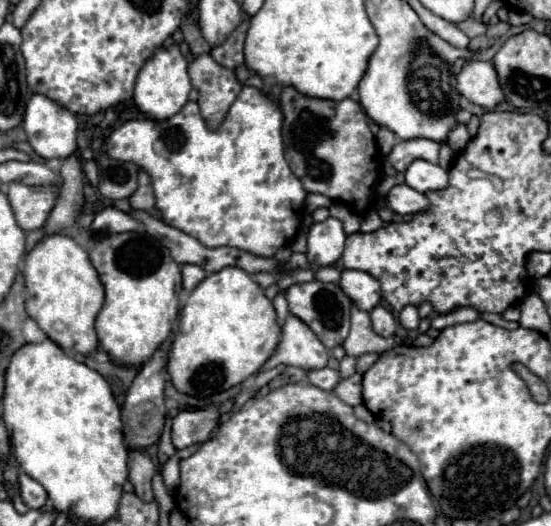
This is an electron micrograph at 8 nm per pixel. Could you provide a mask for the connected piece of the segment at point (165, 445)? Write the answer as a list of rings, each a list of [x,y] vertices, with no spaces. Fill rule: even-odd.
[[[167,417],[161,438],[159,439],[159,452],[157,452],[157,456],[159,456],[159,462],[161,462],[161,464],[163,464],[167,458],[171,458],[171,456],[177,452],[171,440],[171,425],[172,418]]]

